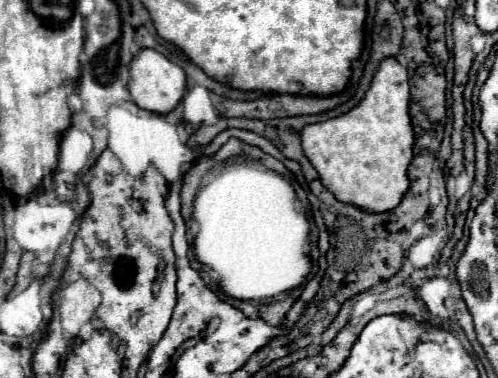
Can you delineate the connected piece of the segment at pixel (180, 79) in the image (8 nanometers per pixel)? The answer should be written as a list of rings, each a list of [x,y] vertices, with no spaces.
[[[143,47],[131,61],[129,65],[129,83],[127,83],[127,89],[129,89],[129,95],[131,99],[141,107],[141,109],[147,109],[147,111],[153,111],[153,113],[169,113],[177,107],[177,103],[181,101],[183,97],[183,91],[185,91],[185,71],[169,61],[163,53],[155,51],[155,49],[149,49],[149,47]]]

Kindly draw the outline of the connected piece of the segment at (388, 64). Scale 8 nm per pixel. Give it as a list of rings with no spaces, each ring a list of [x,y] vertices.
[[[385,57],[365,97],[347,113],[323,123],[305,125],[301,143],[323,185],[343,203],[371,213],[395,209],[409,189],[407,167],[413,159],[413,127],[409,119],[409,77],[397,57]]]

